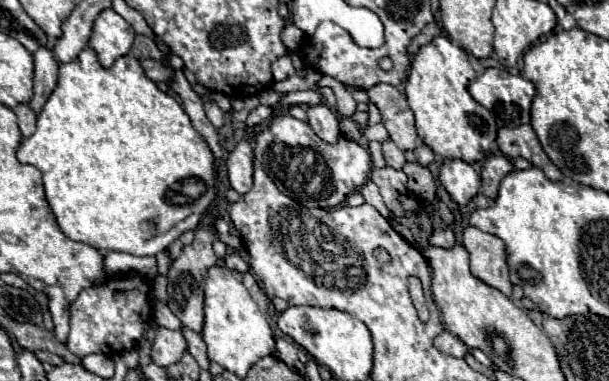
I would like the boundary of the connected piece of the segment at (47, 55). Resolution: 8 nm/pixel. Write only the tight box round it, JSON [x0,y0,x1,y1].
[30,48,58,114]

